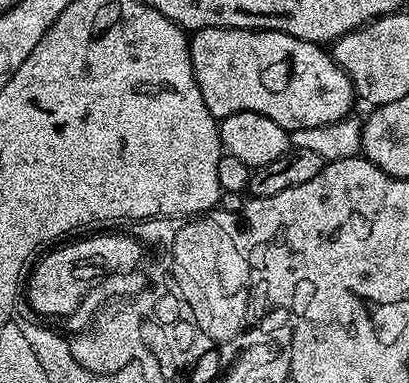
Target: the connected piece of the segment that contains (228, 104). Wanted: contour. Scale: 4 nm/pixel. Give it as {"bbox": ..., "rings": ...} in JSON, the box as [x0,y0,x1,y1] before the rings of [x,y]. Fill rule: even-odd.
{"bbox":[189,27,355,131],"rings":[[[208,27],[192,32],[189,40],[191,65],[199,93],[207,101],[214,120],[231,117],[231,113],[263,113],[284,131],[315,129],[346,118],[355,104],[353,82],[349,74],[333,60],[324,46],[291,37],[282,31],[250,31],[243,27]]]}

